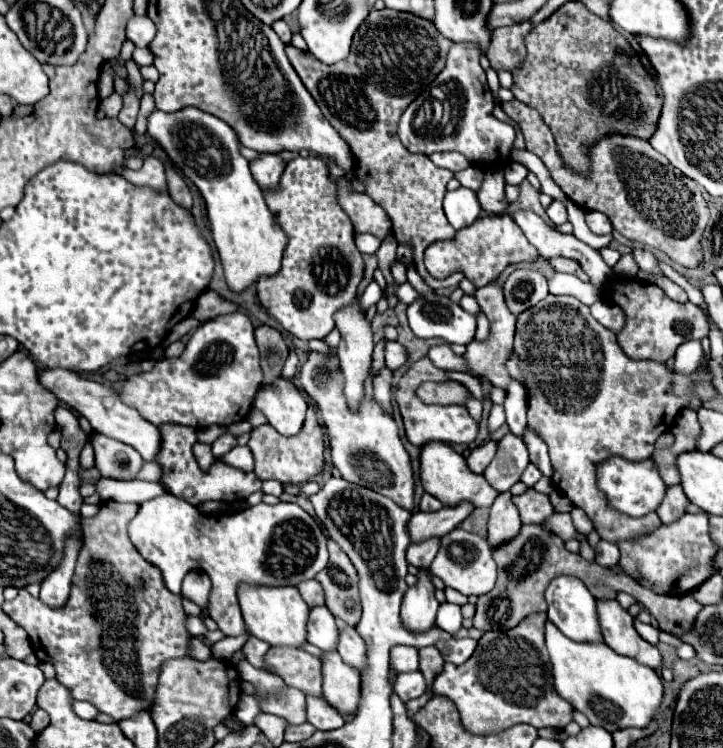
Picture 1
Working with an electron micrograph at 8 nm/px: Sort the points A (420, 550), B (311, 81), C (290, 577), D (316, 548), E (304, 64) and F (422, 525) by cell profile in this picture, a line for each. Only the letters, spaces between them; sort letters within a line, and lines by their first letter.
A
B E
C D
F

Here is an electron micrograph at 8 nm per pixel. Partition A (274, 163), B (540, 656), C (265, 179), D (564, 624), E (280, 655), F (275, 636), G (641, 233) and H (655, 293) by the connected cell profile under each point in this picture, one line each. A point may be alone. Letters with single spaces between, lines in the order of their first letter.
A C
B
D
E
F
G
H

